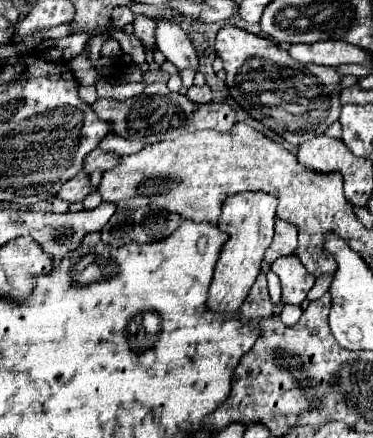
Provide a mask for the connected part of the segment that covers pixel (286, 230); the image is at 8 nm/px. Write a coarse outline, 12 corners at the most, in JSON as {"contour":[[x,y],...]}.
{"contour":[[276,219],[274,241],[264,261],[292,255],[296,249],[296,227]]}

